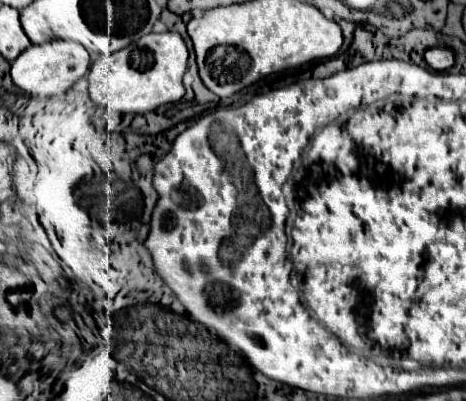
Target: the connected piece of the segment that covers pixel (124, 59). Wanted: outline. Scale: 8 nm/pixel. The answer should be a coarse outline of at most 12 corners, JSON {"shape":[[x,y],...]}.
{"shape":[[177,33],[103,55],[91,101],[147,113],[179,101],[187,57]]}

